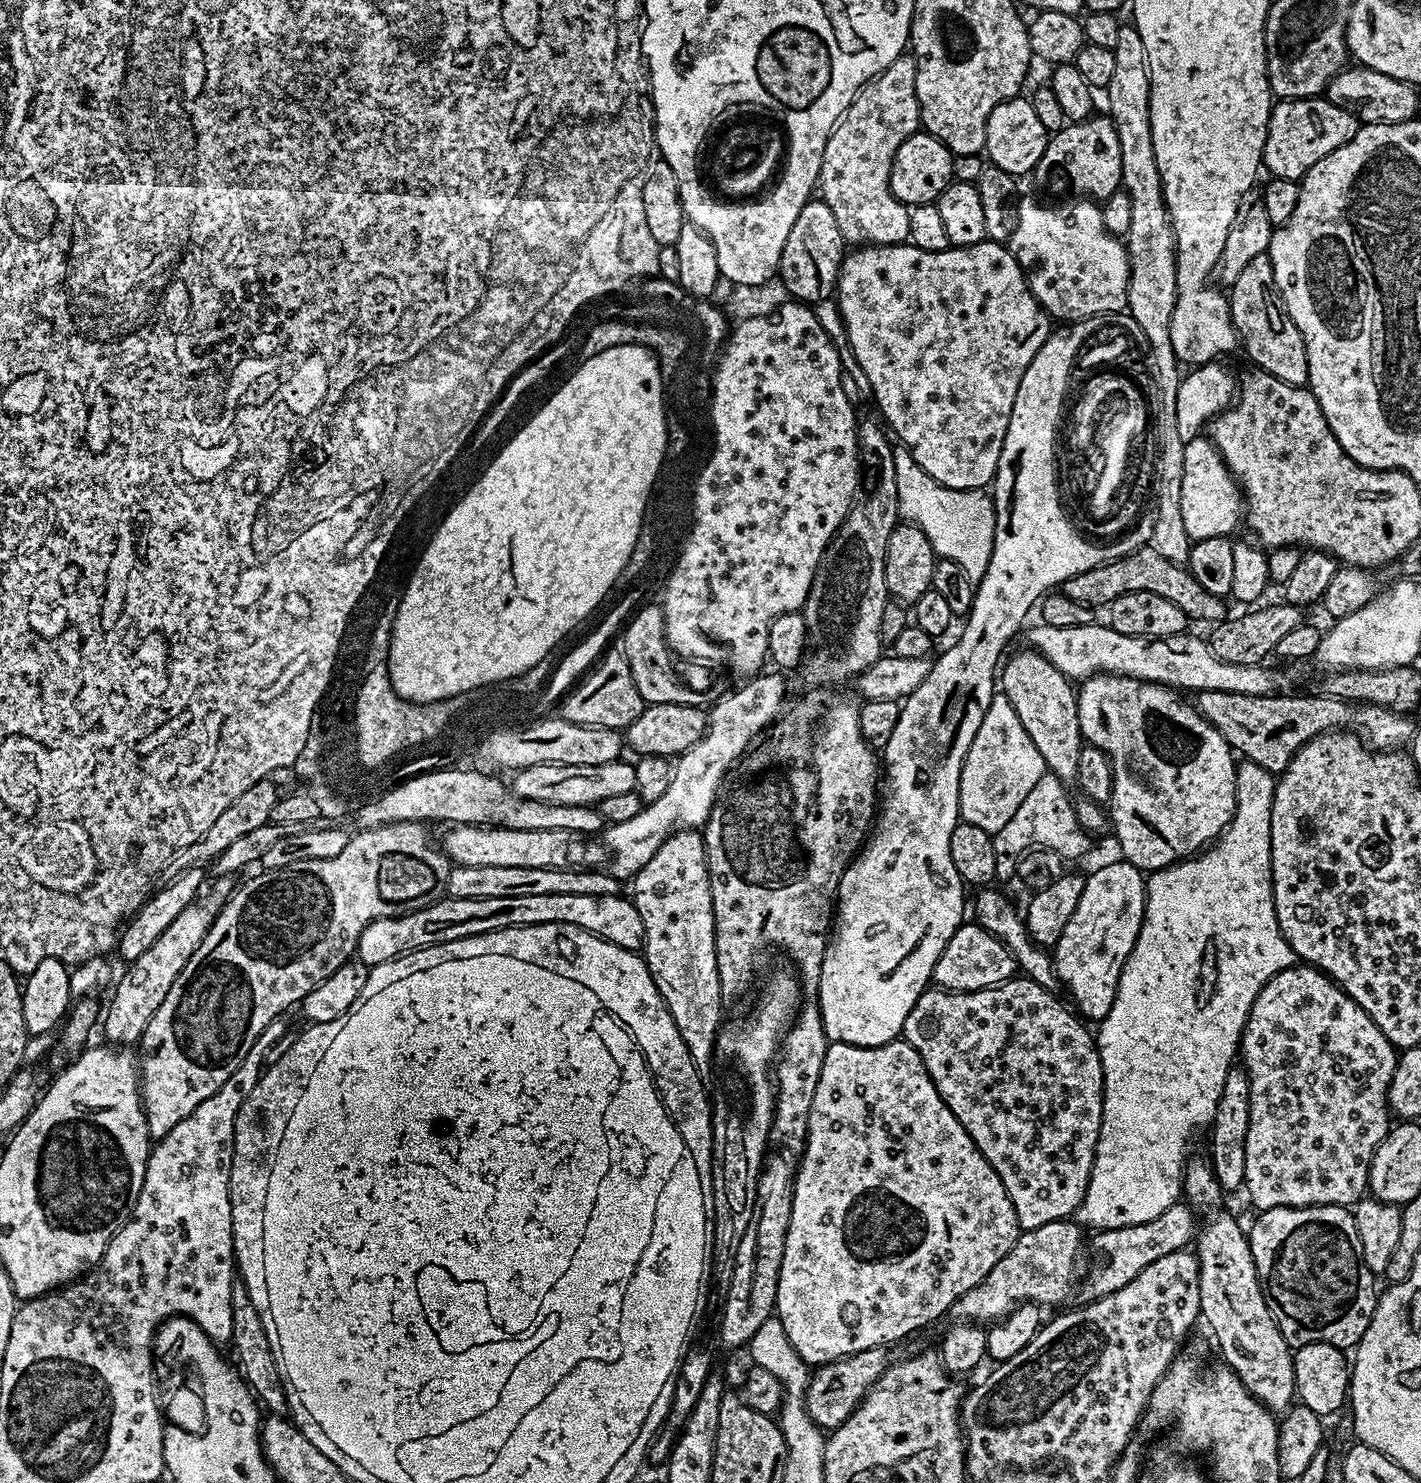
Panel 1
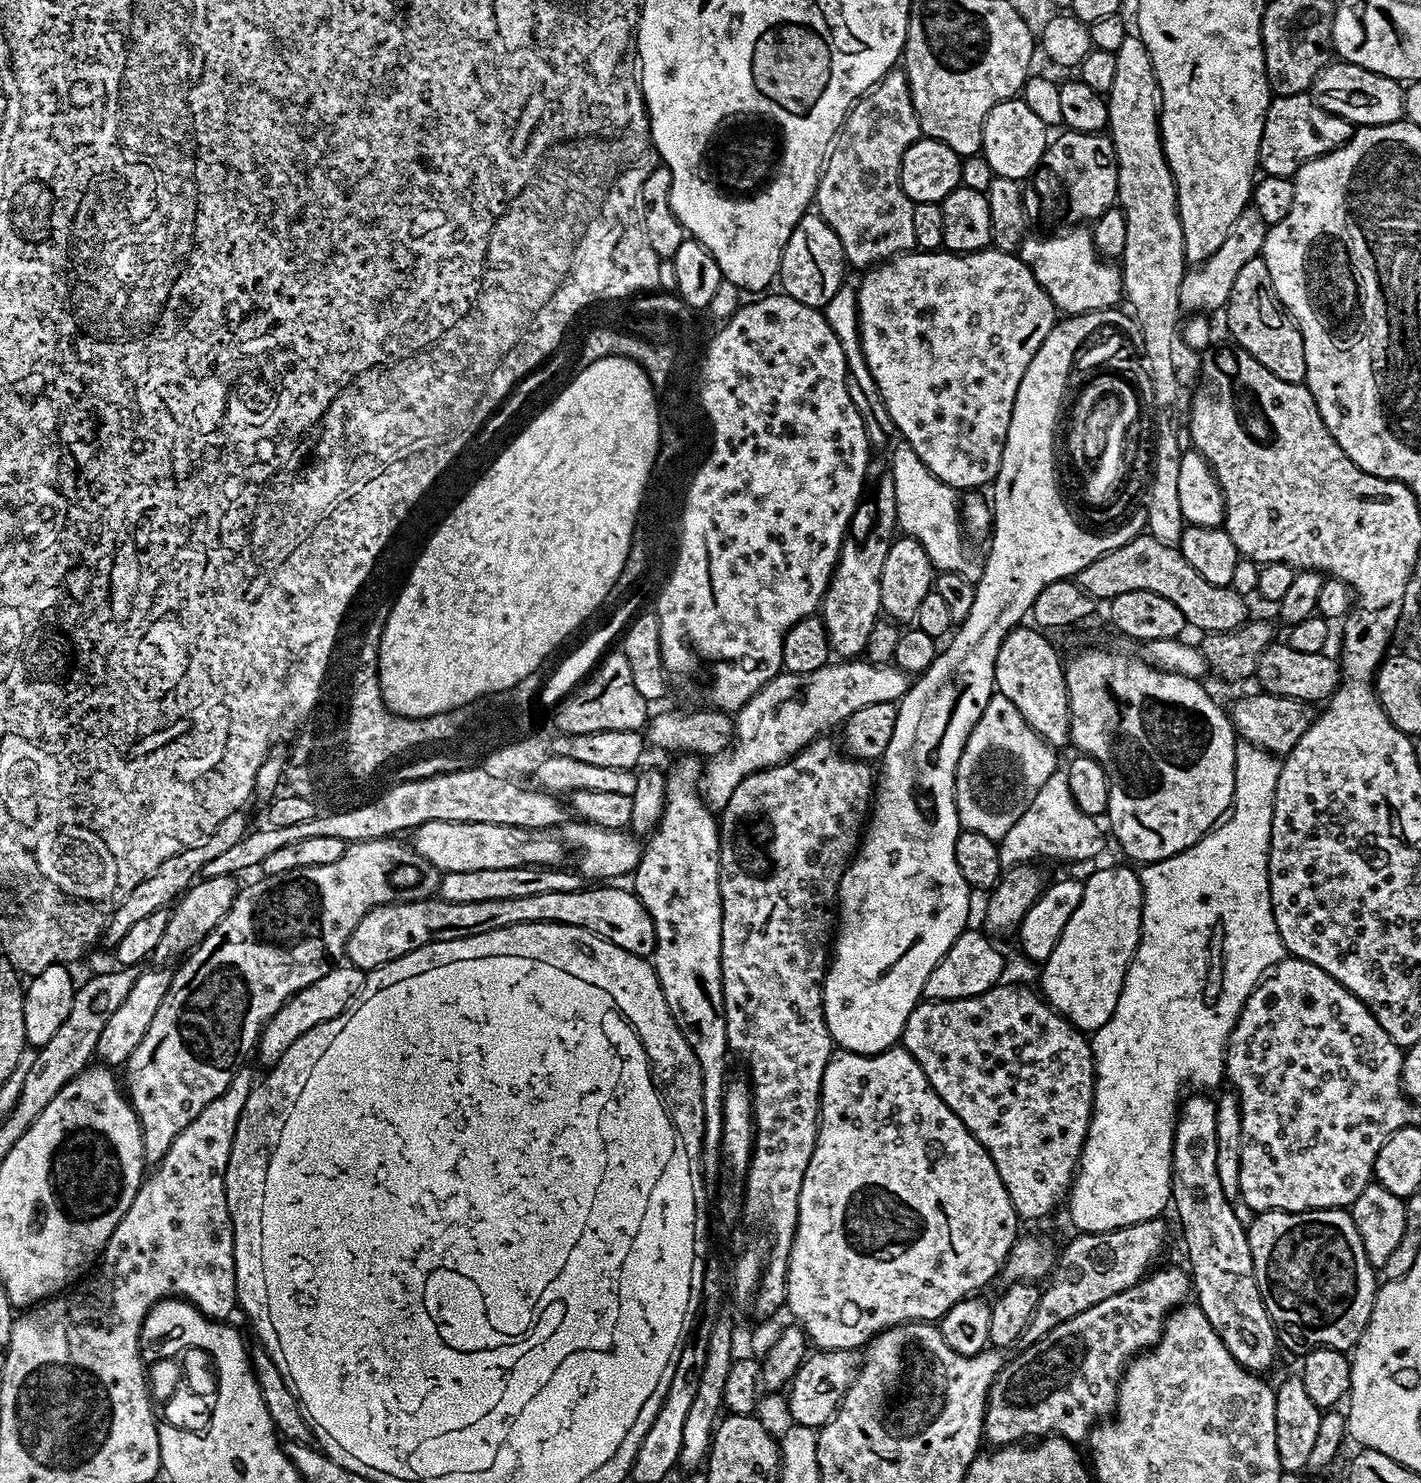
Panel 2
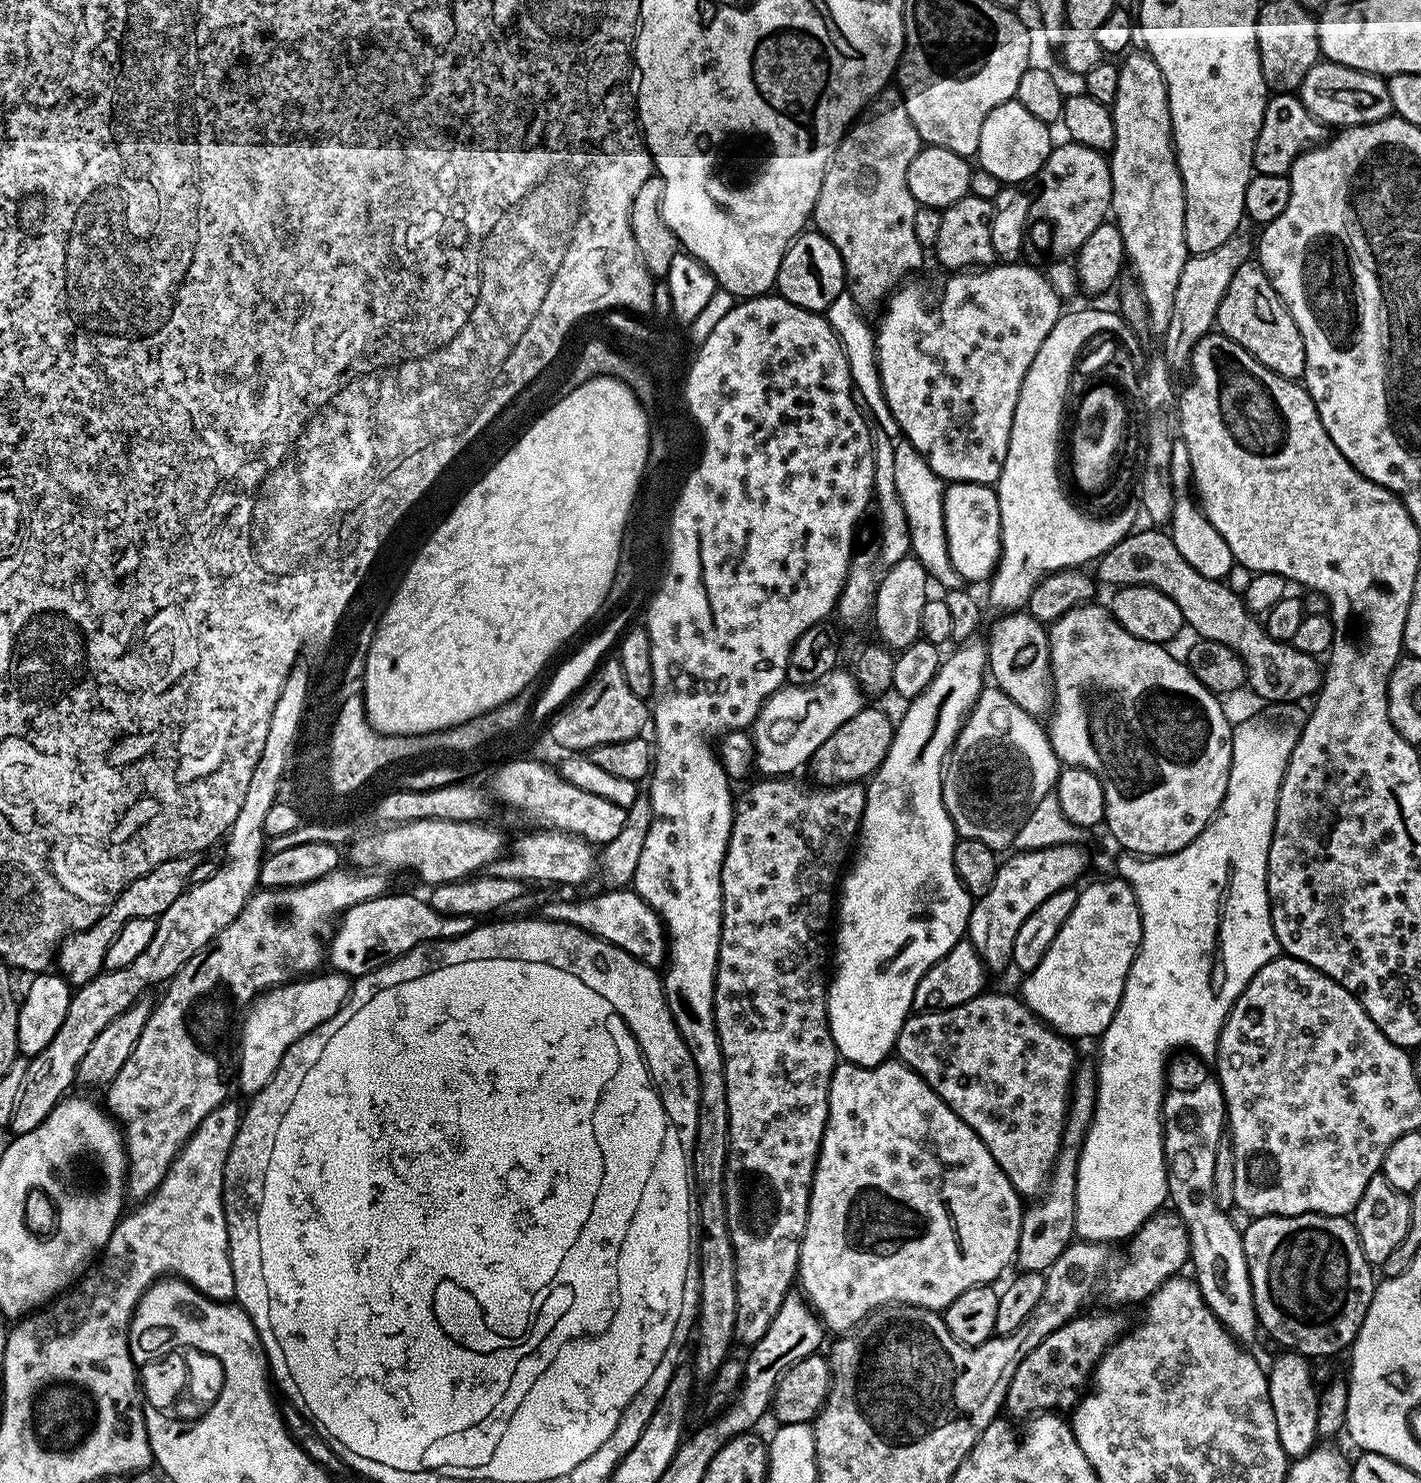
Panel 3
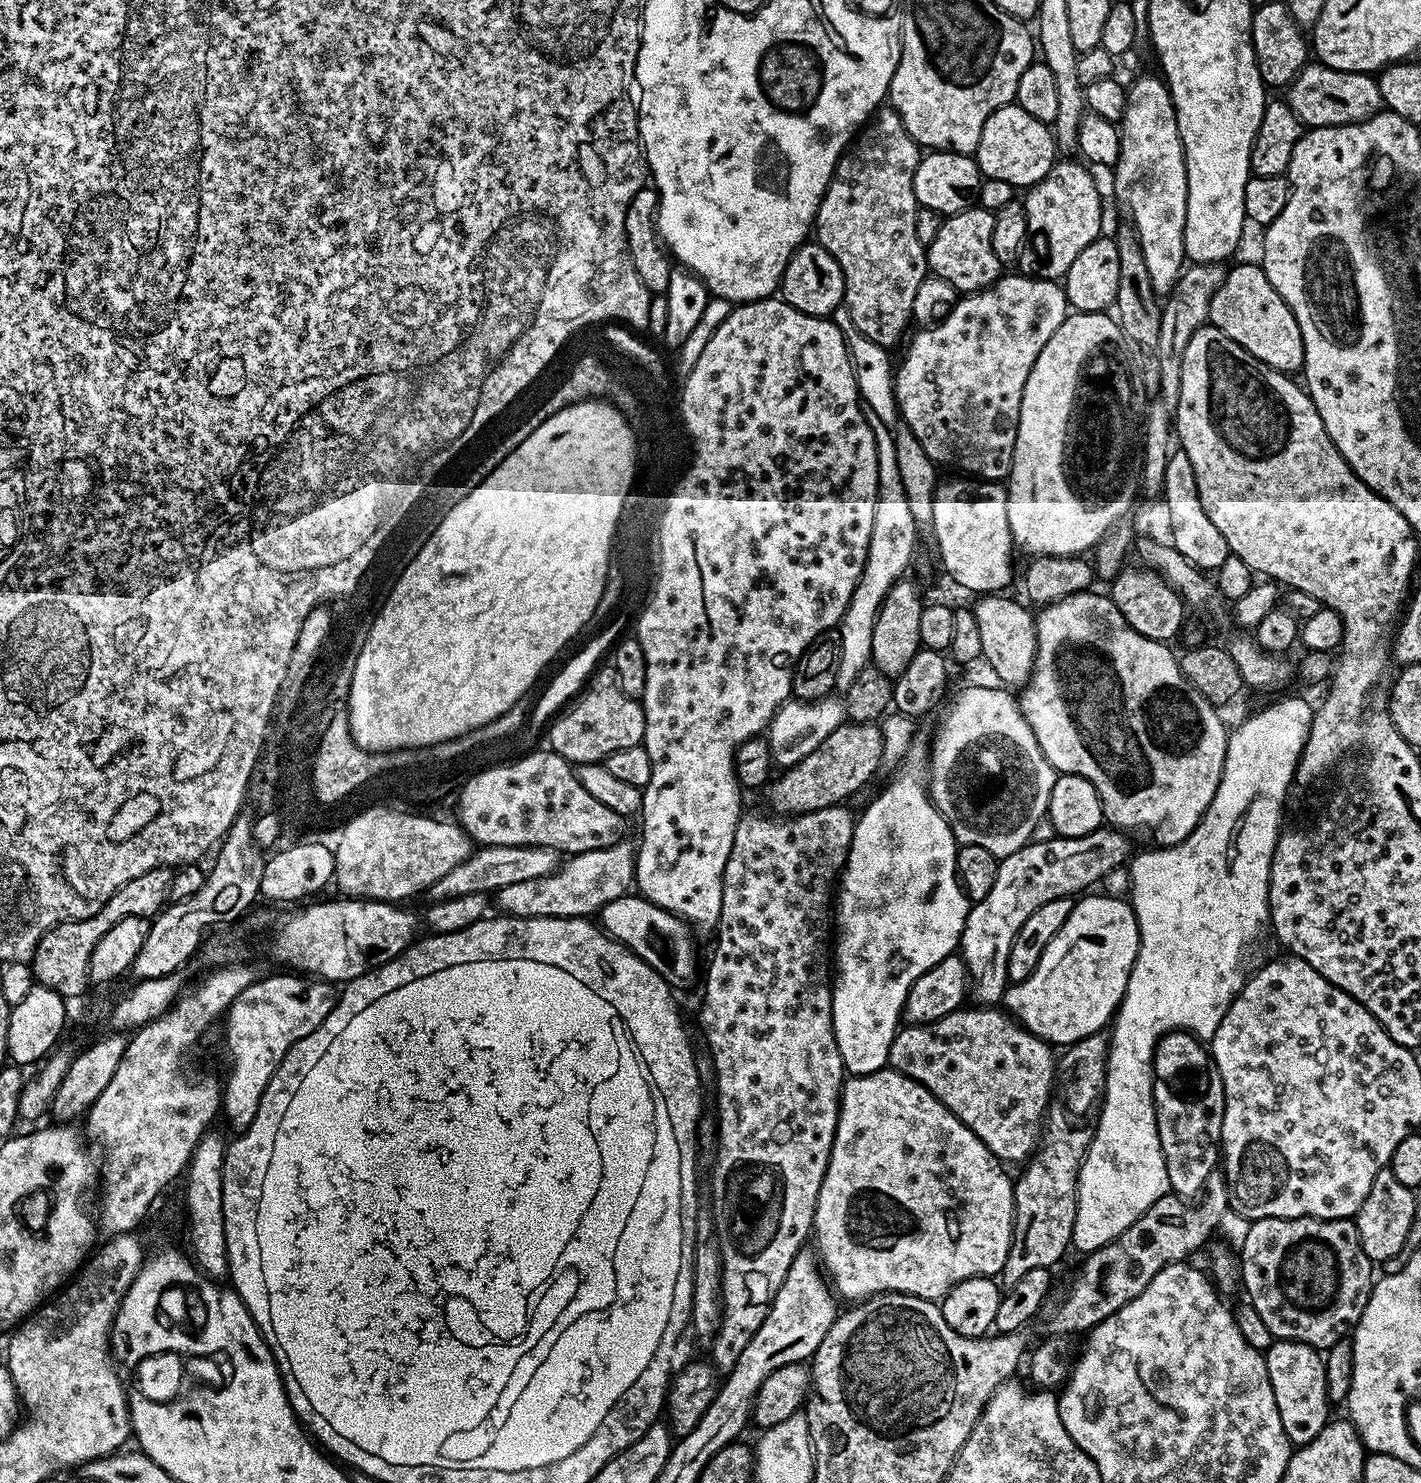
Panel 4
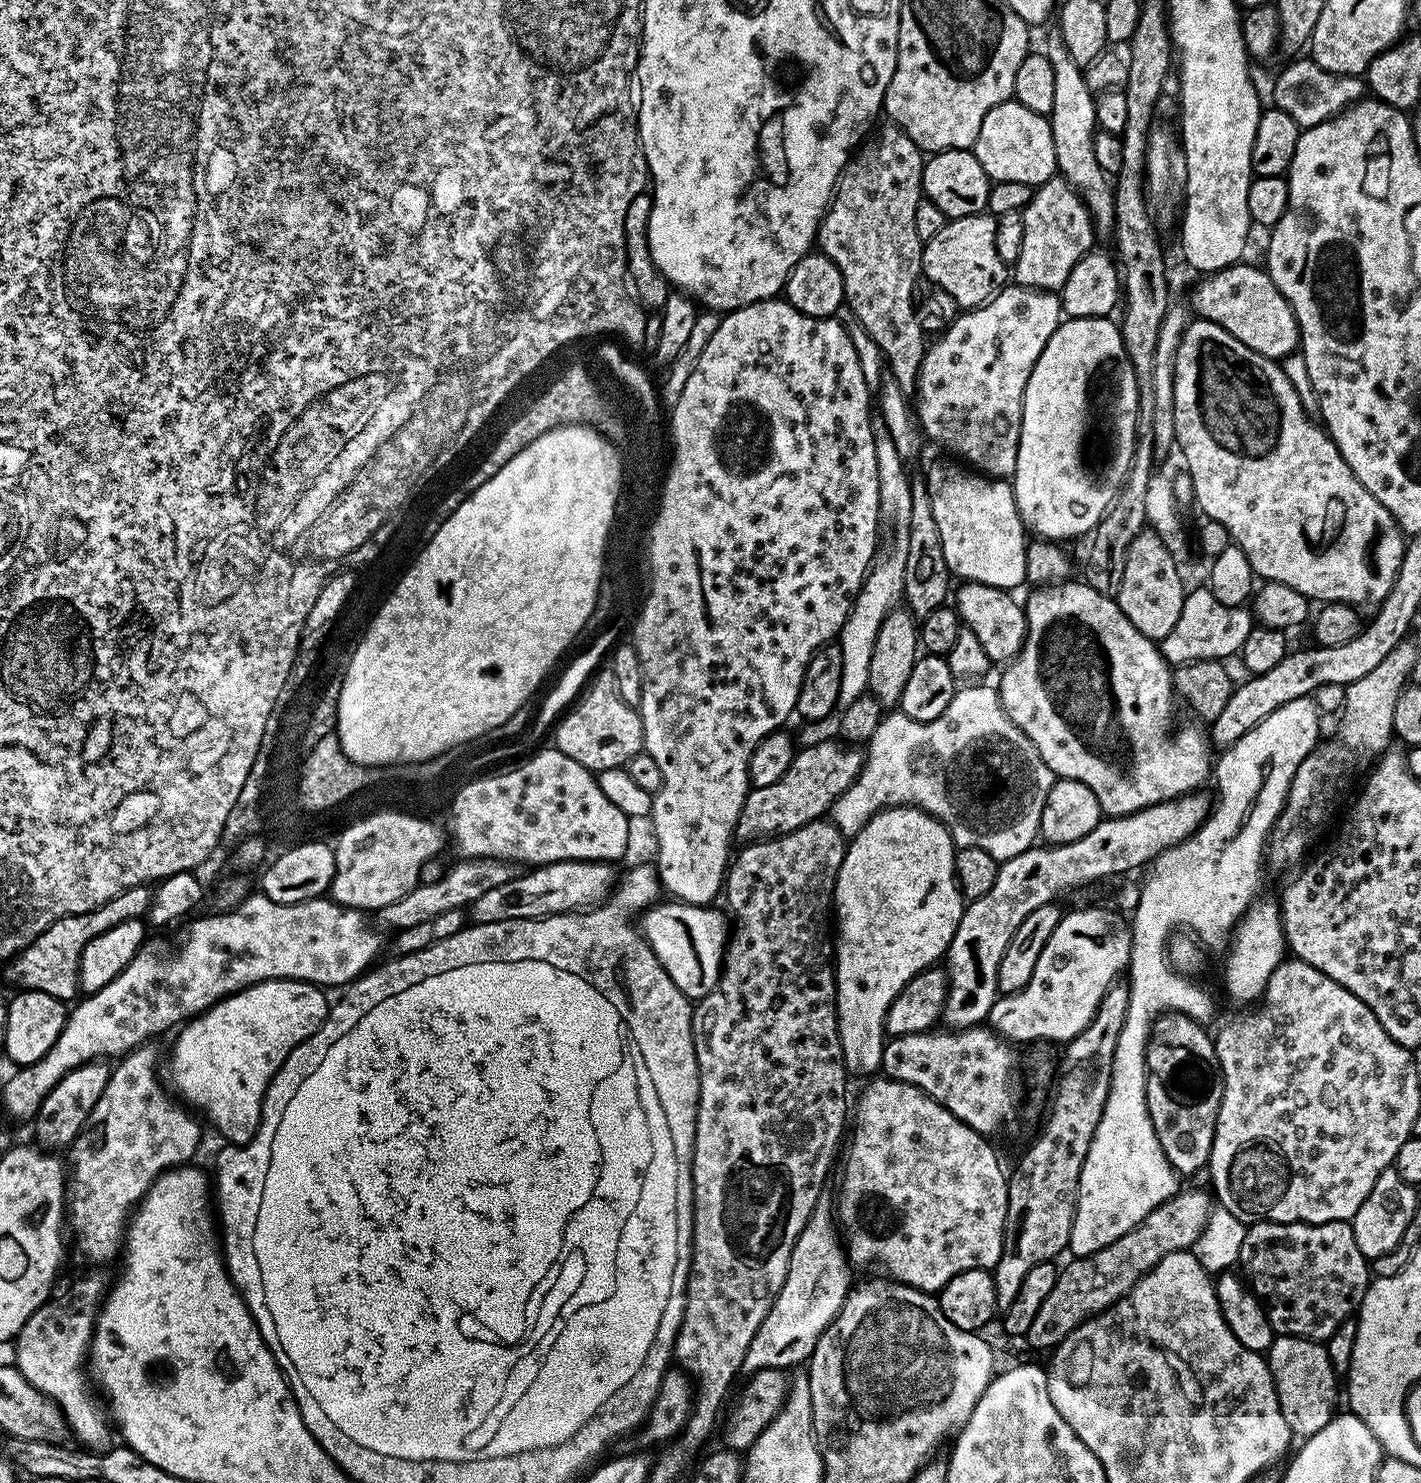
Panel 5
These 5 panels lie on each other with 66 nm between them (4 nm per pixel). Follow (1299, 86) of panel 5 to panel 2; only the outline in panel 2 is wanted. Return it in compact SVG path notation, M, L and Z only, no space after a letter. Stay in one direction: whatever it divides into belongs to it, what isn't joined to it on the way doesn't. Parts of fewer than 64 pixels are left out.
M1329 62L1312 83L1310 95L1316 99L1318 106L1322 106L1322 110L1348 120L1353 126L1393 124L1405 119L1404 88L1401 81L1374 74L1362 66Z

